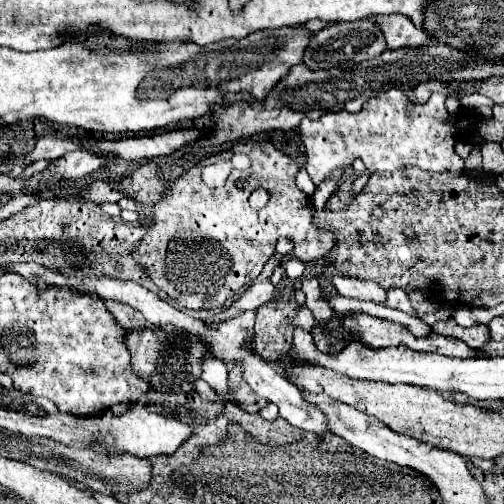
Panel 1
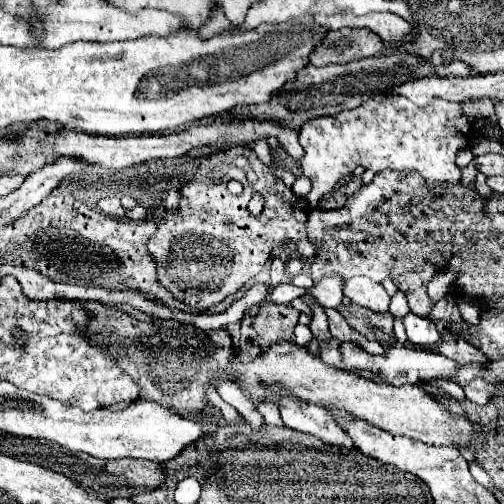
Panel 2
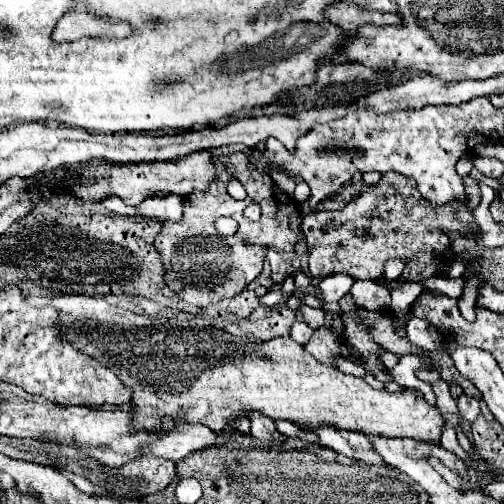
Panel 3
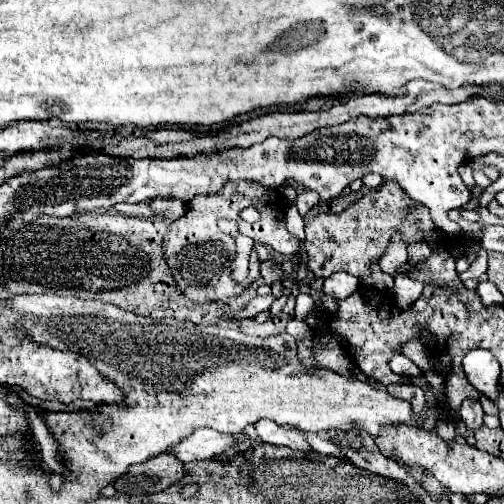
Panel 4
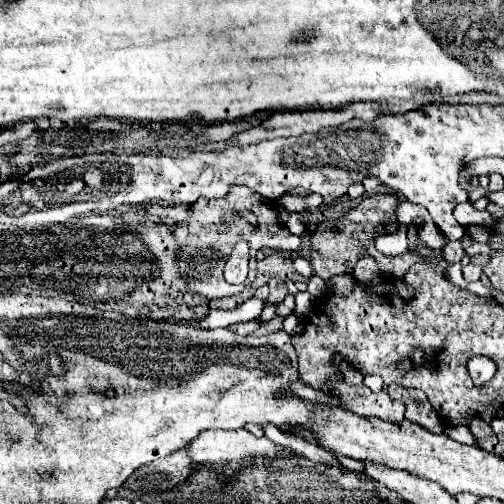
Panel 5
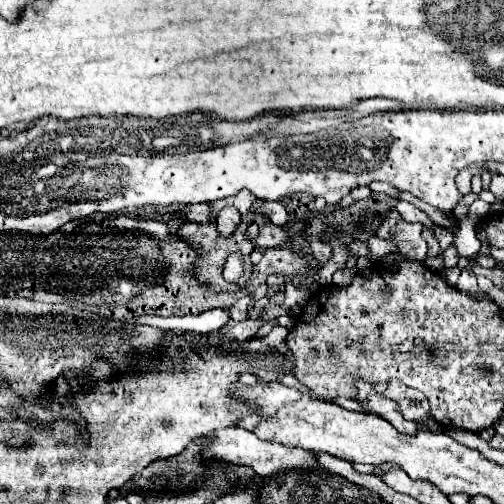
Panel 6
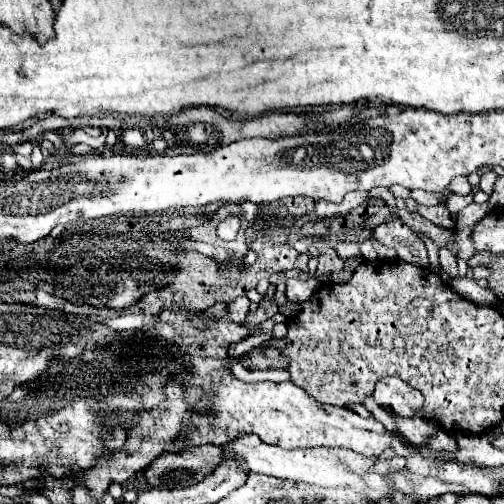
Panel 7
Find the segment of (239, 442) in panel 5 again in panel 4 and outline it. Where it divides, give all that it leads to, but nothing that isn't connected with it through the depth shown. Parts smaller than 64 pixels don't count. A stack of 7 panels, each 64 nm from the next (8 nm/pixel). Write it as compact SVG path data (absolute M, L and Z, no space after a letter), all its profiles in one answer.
M198 428L192 436L188 436L188 440L176 444L172 454L176 454L184 464L194 460L224 460L232 446L236 446L236 438L232 434L222 434L212 428Z

